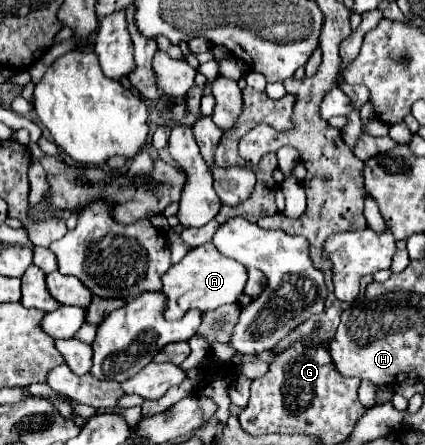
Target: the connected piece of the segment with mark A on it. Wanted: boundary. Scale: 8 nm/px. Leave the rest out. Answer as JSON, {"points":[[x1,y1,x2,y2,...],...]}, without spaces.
{"points":[[210,242,198,248,192,248,178,264,170,266,170,270,162,278,162,292,166,296,164,316,170,320,180,320,188,310,216,310,222,304,234,304,238,294,242,294,246,284,246,268,230,258,224,258,216,246]]}

